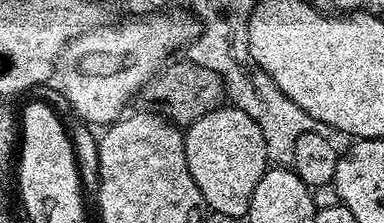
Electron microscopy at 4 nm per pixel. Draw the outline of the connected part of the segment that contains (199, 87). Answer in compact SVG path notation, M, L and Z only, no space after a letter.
M179 59L173 60L164 66L151 81L145 83L143 89L138 94L138 101L141 101L143 108L149 113L156 113L159 117L172 122L177 127L187 127L194 124L198 119L202 119L202 115L206 115L210 111L221 108L225 104L225 92L223 79L209 68L200 67L197 63Z

